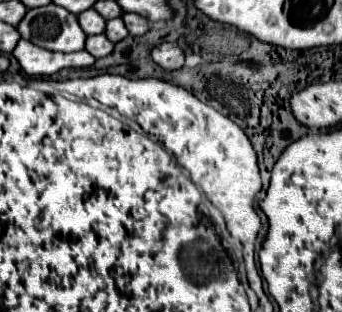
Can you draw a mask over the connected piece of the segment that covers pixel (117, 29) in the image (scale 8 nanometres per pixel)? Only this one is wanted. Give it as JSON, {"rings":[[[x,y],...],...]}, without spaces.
{"rings":[[[109,19],[103,33],[105,33],[105,37],[107,37],[109,41],[113,41],[113,43],[117,43],[117,41],[121,41],[121,39],[125,39],[125,37],[129,35],[121,19]]]}

